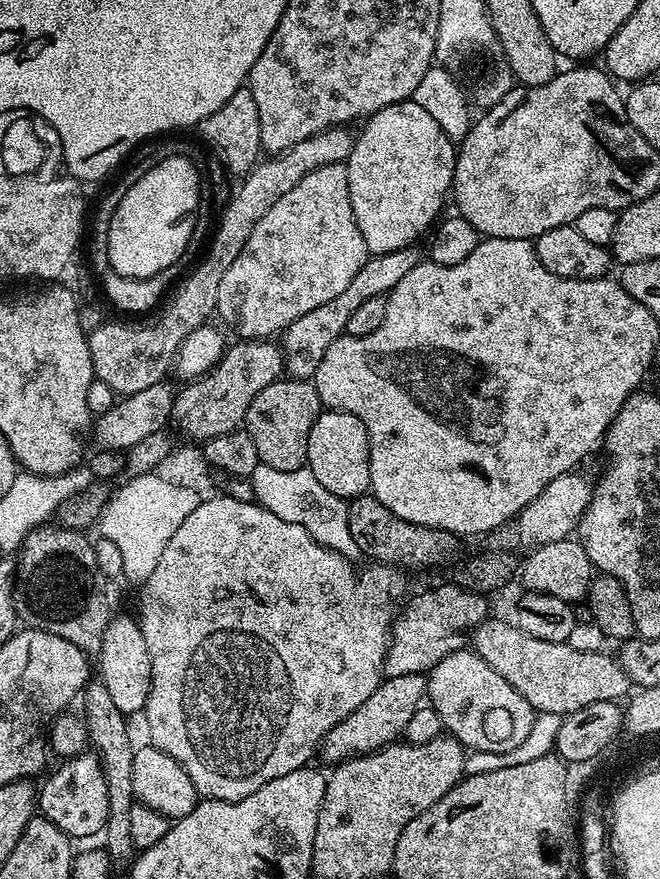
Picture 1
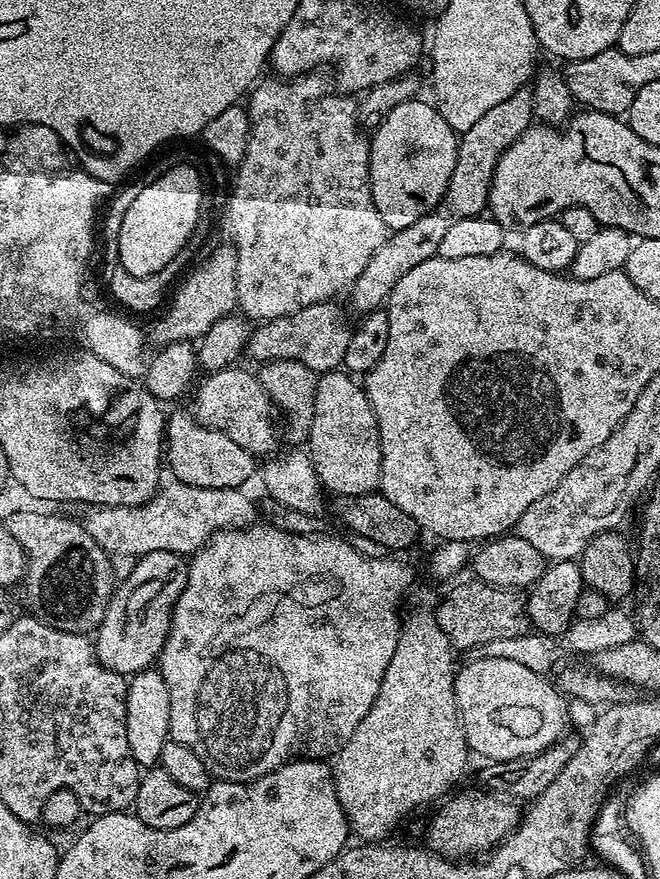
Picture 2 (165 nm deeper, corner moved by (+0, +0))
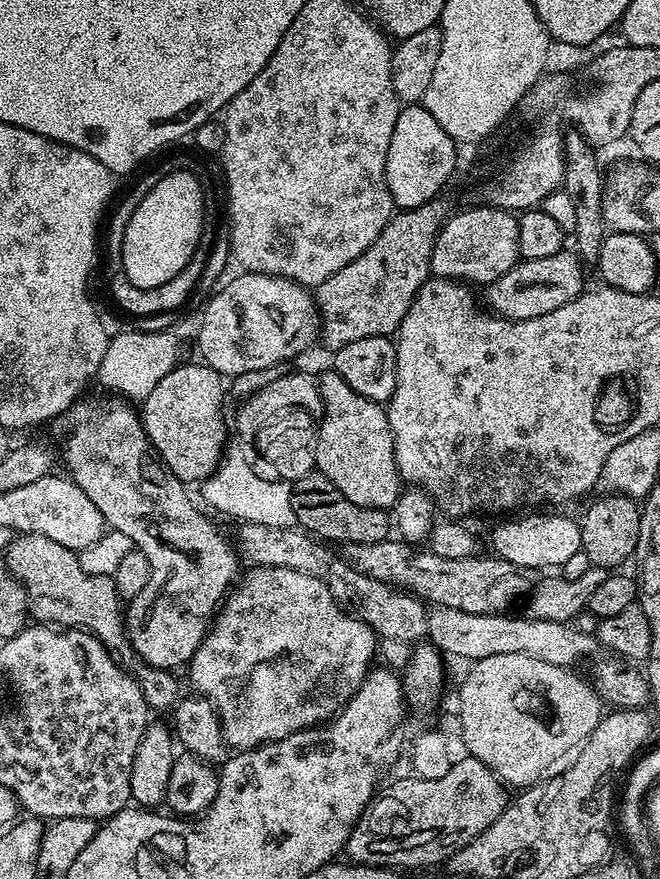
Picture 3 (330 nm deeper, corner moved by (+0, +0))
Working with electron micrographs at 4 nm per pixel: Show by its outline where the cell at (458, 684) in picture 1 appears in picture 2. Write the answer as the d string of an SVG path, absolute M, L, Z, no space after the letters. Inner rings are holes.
M482 658L481 661L467 662L456 673L456 685L454 694L456 695L456 709L460 712L460 725L464 727L464 737L468 740L469 749L480 756L485 756L488 762L505 762L504 760L523 761L529 756L537 756L539 752L544 752L557 740L565 735L564 727L568 724L568 704L569 701L562 695L561 689L555 683L548 681L547 675L540 675L527 666L522 666L519 662L512 662L509 658Z

